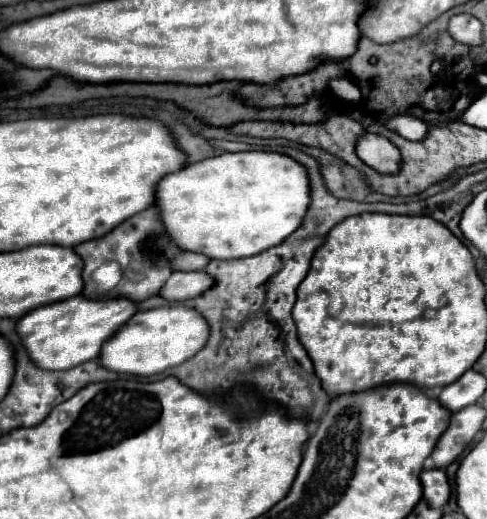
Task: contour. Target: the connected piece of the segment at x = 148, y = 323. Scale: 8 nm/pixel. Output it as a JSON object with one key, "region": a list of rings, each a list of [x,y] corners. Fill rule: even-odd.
{"region":[[[161,306],[135,314],[135,318],[131,318],[131,322],[123,326],[123,330],[115,334],[107,346],[103,346],[99,362],[115,372],[153,376],[193,358],[207,344],[207,340],[209,324],[197,310],[187,306]]]}

